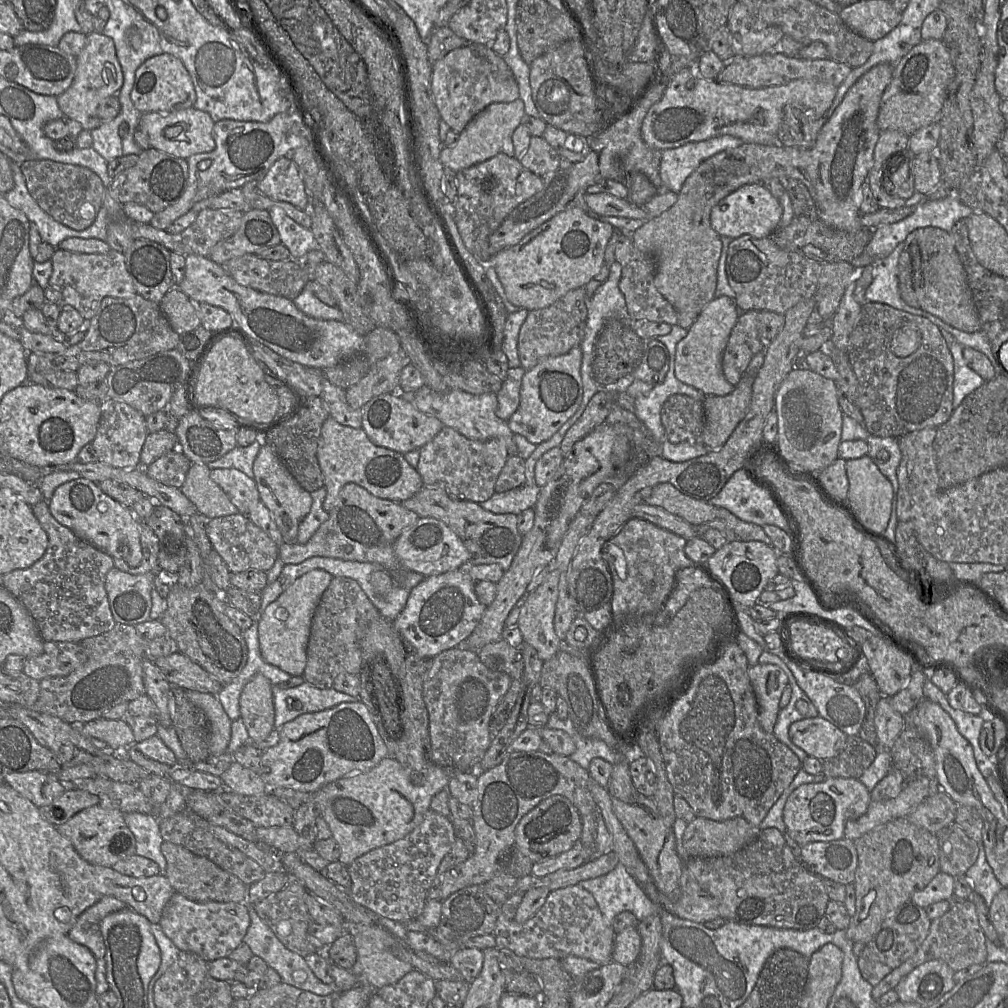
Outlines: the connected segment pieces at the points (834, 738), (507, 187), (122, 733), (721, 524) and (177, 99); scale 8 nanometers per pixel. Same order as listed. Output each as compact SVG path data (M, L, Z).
M816 716L792 723L789 738L808 756L825 760L838 755L845 746L846 737L835 725Z
M498 154L456 173L456 223L466 248L484 267L493 267L489 237L508 214L543 188L542 178L521 165L514 156Z
M101 717L80 725L80 728L88 738L106 742L110 751L123 752L135 743L133 731L124 719L110 720Z
M716 508L717 516L714 520L700 525L693 525L697 536L702 537L708 529L714 528L719 530L728 542L761 541L772 545L772 540L765 533L762 526L745 522L725 508Z
M159 54L145 60L136 70L131 100L141 113L169 113L194 106L196 93L183 62L171 54Z

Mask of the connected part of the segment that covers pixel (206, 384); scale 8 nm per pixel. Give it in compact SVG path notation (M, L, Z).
M224 337L212 347L203 361L196 380L195 400L204 408L222 410L224 418L241 425L267 425L277 417L279 398L264 380L264 375L238 338Z

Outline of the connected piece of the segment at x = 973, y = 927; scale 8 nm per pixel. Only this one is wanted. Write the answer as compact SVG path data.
M968 898L951 905L944 915L931 921L929 933L915 954L874 986L872 997L878 1005L878 1000L882 995L894 990L902 978L925 962L941 960L955 972L973 964L985 964L987 963L986 957L986 937L978 923L976 907L972 900Z

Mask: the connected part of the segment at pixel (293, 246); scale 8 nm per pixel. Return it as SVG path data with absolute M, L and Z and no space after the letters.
M271 207L268 213L278 229L281 243L290 251L290 259L299 261L309 251L320 249L310 229L306 229L279 207Z

